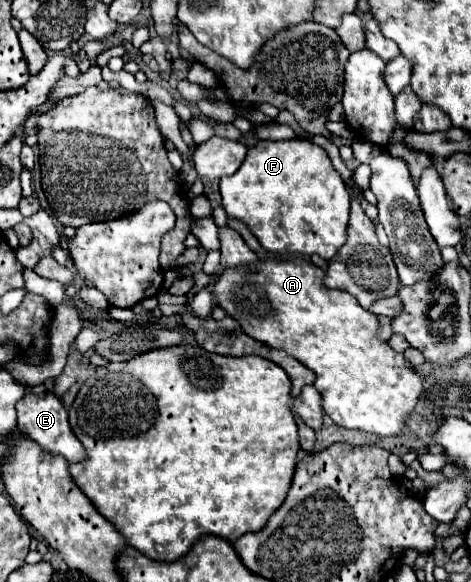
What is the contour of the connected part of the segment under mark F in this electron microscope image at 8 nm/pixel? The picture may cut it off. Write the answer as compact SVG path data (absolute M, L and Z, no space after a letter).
M300 138L256 142L248 148L238 172L220 180L220 194L228 216L246 222L272 254L318 254L330 260L344 244L350 194L326 150L314 142Z

